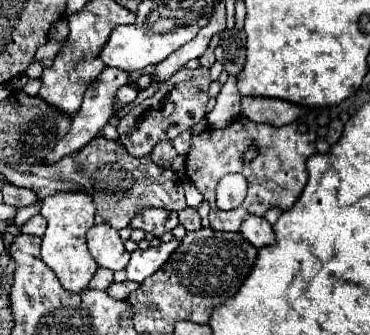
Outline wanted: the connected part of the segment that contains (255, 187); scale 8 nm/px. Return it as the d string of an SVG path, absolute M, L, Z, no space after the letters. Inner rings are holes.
M315 114L301 116L299 120L287 126L281 126L281 128L271 128L269 124L257 124L257 122L247 120L245 116L239 116L225 128L207 126L201 132L193 132L191 150L187 154L185 168L187 168L187 176L191 178L191 182L199 188L203 198L209 200L211 204L211 212L209 212L211 228L235 232L241 228L241 222L247 214L263 216L271 206L277 206L281 210L291 208L291 204L299 198L299 194L305 188L305 182L307 182L305 162L309 156L317 154L315 142L317 142ZM249 144L255 144L259 148L259 156L251 164L243 164L241 156L249 148ZM229 172L243 174L249 182L249 192L241 206L225 212L217 208L215 188L217 188L219 178Z

